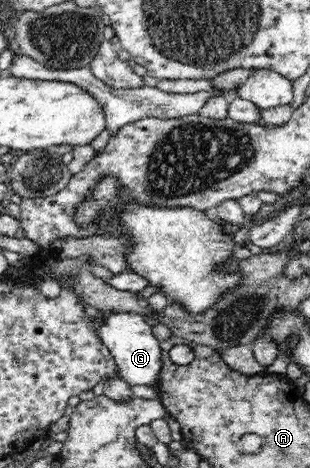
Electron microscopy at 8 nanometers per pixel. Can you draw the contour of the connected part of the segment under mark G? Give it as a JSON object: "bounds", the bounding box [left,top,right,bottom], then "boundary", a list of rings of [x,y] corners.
{"bounds":[90,310,162,393],"boundary":[[[104,310],[103,319],[99,317],[90,317],[92,328],[96,328],[96,336],[100,338],[101,343],[103,343],[109,352],[113,355],[114,361],[116,362],[116,373],[114,377],[120,377],[126,380],[131,386],[145,386],[154,385],[157,387],[157,392],[159,393],[159,373],[162,369],[161,362],[161,344],[158,343],[156,337],[152,333],[152,326],[146,324],[142,319],[142,315],[134,312],[112,312],[110,310]]]}

